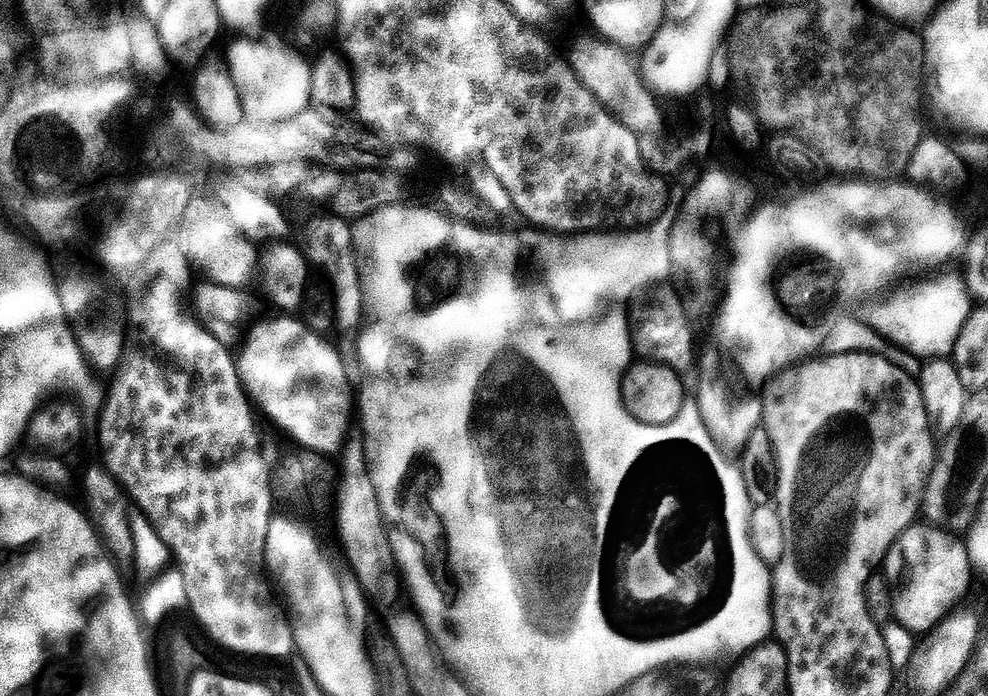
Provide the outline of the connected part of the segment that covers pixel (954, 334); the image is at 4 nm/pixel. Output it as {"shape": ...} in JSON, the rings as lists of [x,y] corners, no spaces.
{"shape":[[[961,275],[938,279],[934,290],[920,290],[914,300],[904,303],[896,316],[884,316],[876,322],[883,338],[908,350],[921,360],[945,359],[956,350],[959,334],[972,313],[972,302]]]}

